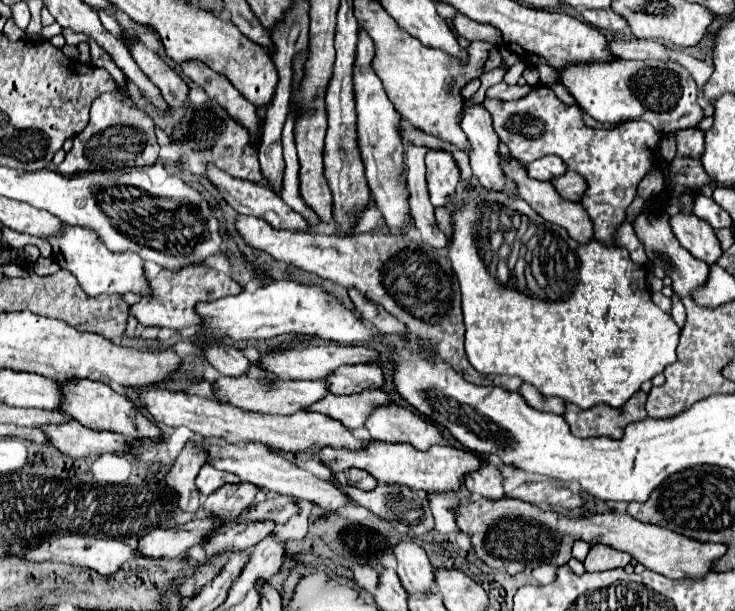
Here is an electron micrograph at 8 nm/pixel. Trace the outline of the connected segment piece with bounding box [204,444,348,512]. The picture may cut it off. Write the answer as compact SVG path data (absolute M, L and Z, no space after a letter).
M206 444L204 446L208 450L208 462L214 464L218 470L226 470L232 472L236 476L240 476L240 480L244 482L252 482L260 488L266 488L270 492L278 492L278 494L286 494L292 498L302 498L302 500L310 500L314 504L318 504L320 508L334 512L336 508L340 508L342 504L348 502L346 494L342 494L332 482L328 480L320 480L314 474L298 468L296 464L288 462L286 458L282 458L278 452L264 448L262 444L246 444L246 446L238 446L238 444L226 444L226 446L212 446Z

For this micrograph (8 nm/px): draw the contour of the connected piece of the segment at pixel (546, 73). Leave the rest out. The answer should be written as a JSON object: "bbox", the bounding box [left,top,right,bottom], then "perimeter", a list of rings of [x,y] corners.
{"bbox":[537,64,559,85],"perimeter":[[[540,64],[537,65],[537,69],[539,71],[540,82],[542,84],[552,85],[557,83],[559,74],[556,70],[554,70],[554,68],[545,64]]]}

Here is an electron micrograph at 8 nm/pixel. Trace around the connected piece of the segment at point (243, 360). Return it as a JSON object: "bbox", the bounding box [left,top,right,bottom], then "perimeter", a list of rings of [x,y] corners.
{"bbox":[204,344,250,376],"perimeter":[[[210,344],[204,350],[204,358],[224,376],[244,376],[250,368],[250,360],[238,350],[238,348],[228,348],[228,344]]]}

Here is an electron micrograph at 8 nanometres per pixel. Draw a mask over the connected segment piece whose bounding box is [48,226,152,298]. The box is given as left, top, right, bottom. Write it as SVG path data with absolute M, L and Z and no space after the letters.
M64 228L60 238L52 238L48 240L54 248L54 258L58 260L60 268L70 270L80 288L88 294L88 296L100 296L100 294L140 294L142 298L152 298L152 286L150 280L146 278L144 272L144 260L140 256L136 256L134 252L110 252L108 248L104 248L104 244L100 244L100 240L96 240L96 236L92 236L92 232L84 232L84 228Z

